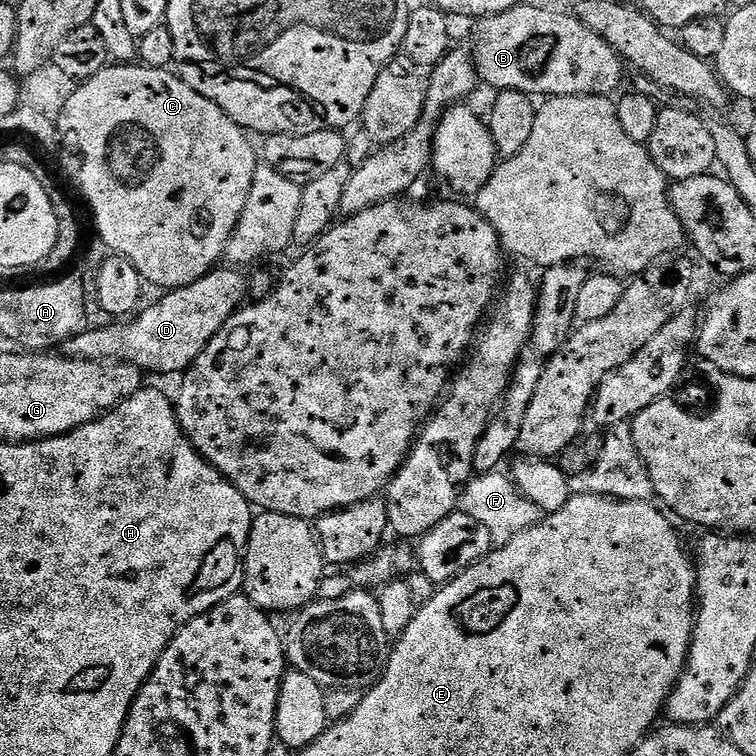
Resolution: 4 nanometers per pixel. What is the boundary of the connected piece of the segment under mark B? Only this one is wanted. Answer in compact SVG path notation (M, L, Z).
M521 2L496 16L485 16L479 21L478 31L483 36L494 36L490 40L474 40L474 63L476 75L481 81L493 84L493 89L515 89L525 80L532 84L531 95L536 98L549 96L606 96L611 97L612 91L624 80L625 61L608 43L590 26L583 24L575 14L554 14L539 8L535 3Z

